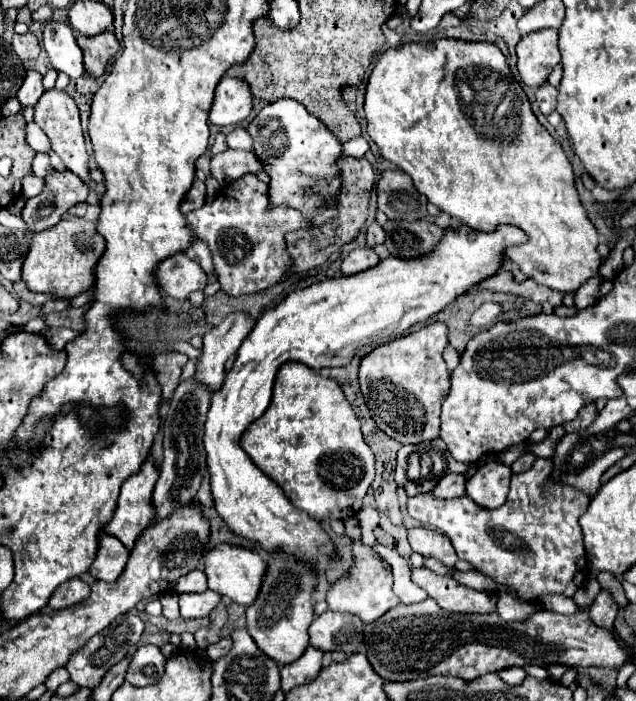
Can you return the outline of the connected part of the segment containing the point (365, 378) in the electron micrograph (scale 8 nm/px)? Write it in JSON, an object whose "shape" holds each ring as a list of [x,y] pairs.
{"shape":[[[434,322],[422,326],[416,332],[410,332],[406,336],[376,346],[370,354],[362,356],[360,360],[358,382],[360,392],[370,410],[370,416],[384,434],[398,440],[400,444],[420,444],[436,440],[440,436],[440,406],[442,398],[446,398],[450,392],[450,372],[442,358],[446,344],[448,344],[448,326],[444,322]]]}

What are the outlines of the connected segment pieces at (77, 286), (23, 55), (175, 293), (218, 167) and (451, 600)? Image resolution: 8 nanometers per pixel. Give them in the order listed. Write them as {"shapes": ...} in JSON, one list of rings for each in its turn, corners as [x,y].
{"shapes":[[[[74,216],[64,218],[58,226],[32,234],[32,244],[30,244],[30,250],[28,250],[26,260],[22,264],[22,280],[26,282],[26,286],[32,292],[44,292],[54,298],[74,298],[94,286],[94,266],[96,266],[98,258],[102,256],[104,246],[106,246],[106,242],[98,234],[94,222],[88,222],[84,218],[74,218]]],[[[32,32],[26,34],[14,34],[12,38],[12,48],[18,54],[20,60],[34,60],[40,54],[40,42]]],[[[176,254],[172,258],[166,258],[158,266],[156,280],[166,294],[170,294],[176,300],[186,300],[190,292],[204,290],[208,276],[186,254]]],[[[226,150],[222,154],[212,156],[210,174],[220,182],[228,184],[246,172],[262,172],[264,164],[252,150]]],[[[426,566],[412,570],[412,580],[422,586],[440,608],[464,614],[490,614],[496,612],[496,594],[472,590],[450,576],[440,576]]]]}

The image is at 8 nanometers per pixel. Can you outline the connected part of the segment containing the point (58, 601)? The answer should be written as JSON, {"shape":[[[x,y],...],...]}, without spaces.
{"shape":[[[72,578],[68,582],[64,582],[50,598],[50,608],[52,610],[60,610],[60,608],[68,608],[74,606],[76,602],[82,602],[84,598],[88,598],[90,594],[90,586],[80,580],[80,578]]]}

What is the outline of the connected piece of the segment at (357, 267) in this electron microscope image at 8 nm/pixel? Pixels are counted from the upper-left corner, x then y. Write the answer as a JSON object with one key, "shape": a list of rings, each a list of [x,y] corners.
{"shape":[[[354,248],[344,260],[342,260],[342,274],[344,276],[352,276],[352,274],[358,274],[362,270],[368,270],[372,266],[378,264],[378,256],[372,248]]]}

